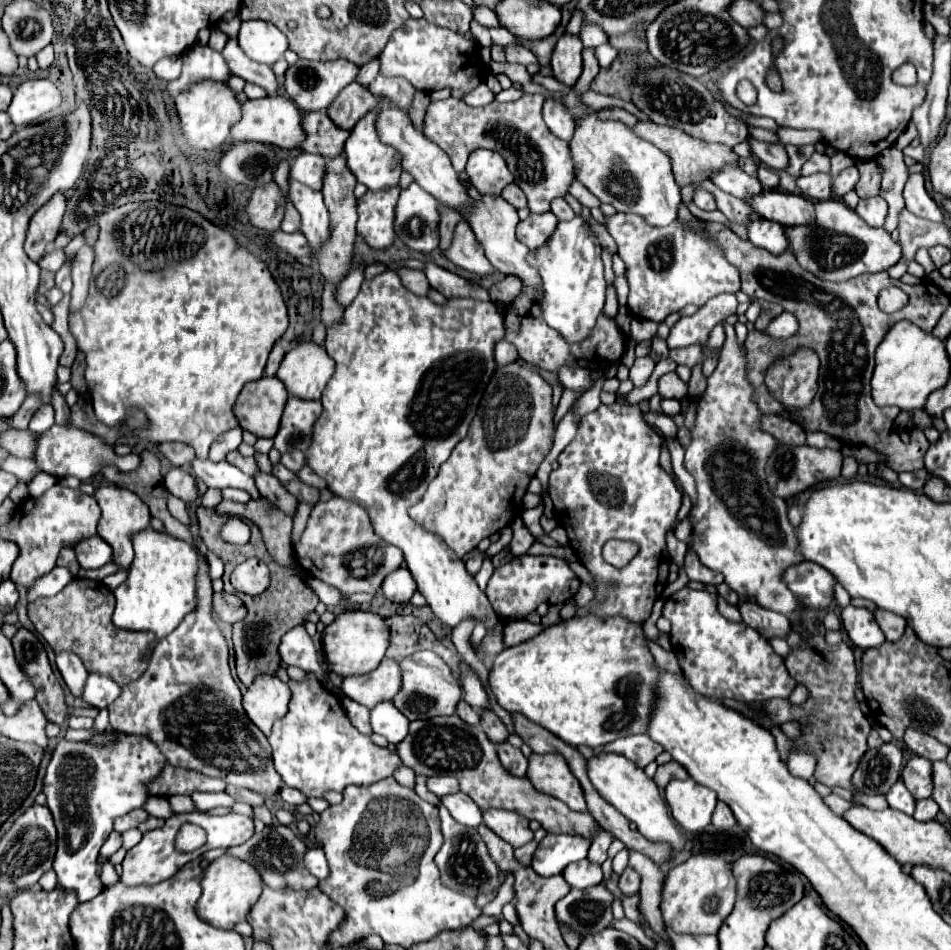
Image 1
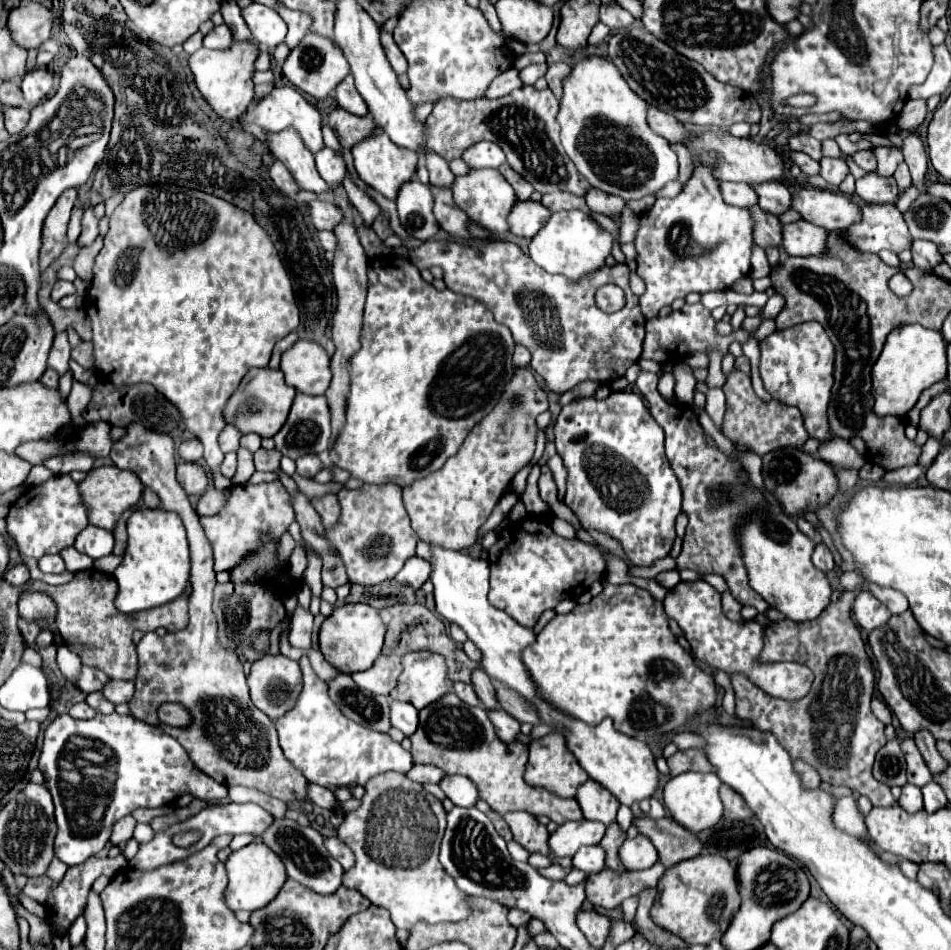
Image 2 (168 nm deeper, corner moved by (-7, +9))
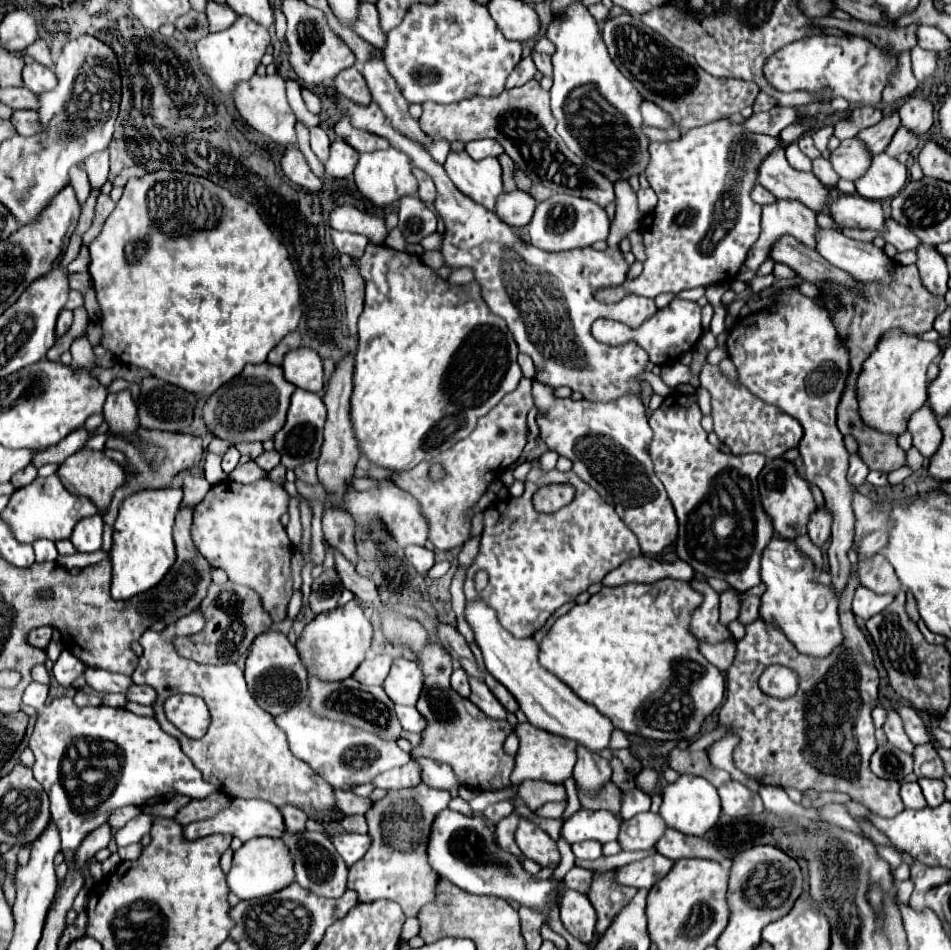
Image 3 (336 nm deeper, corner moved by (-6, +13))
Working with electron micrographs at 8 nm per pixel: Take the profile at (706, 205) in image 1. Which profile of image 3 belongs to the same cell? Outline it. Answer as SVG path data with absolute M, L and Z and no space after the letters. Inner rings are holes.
M754 185L754 189L752 189L752 199L754 199L758 205L768 205L768 203L774 203L774 201L776 201L776 197L774 197L768 189L764 189L764 187L760 187L760 185Z

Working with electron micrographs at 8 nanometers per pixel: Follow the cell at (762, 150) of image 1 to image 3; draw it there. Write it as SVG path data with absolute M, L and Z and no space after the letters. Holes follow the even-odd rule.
M824 157L814 159L814 175L816 175L826 187L836 187L836 183L838 183L838 179L840 179L838 173L832 169L830 161L824 159Z

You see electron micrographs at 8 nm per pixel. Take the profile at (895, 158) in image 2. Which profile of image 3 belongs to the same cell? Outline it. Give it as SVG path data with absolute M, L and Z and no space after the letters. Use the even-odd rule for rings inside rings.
M900 127L900 129L896 131L896 135L892 137L886 153L892 155L892 157L896 157L896 155L902 153L902 151L910 153L910 151L914 151L914 149L918 147L918 143L920 143L920 137L918 137L918 135L914 135L914 133L908 131L906 127Z

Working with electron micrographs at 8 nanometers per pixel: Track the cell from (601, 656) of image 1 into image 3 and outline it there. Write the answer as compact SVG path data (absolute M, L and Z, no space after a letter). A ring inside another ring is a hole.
M668 577L654 581L654 583L646 583L646 585L644 583L626 583L626 585L618 585L618 587L602 587L602 591L592 595L588 599L588 603L576 605L566 615L556 619L556 623L552 625L552 629L548 631L548 635L540 643L540 663L550 673L560 677L560 681L564 681L582 701L594 705L604 717L608 717L612 721L614 729L620 729L624 733L650 737L650 739L662 739L662 741L694 741L696 735L700 733L704 721L722 703L724 689L726 689L724 675L712 663L706 661L706 657L698 649L700 641L690 631L690 615L692 615L692 611L696 611L700 607L700 599L702 599L702 595L698 591L694 591L688 581L678 581L678 579L668 579Z

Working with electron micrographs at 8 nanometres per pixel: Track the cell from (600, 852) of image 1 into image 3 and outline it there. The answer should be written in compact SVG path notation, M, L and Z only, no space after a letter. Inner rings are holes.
M584 745L576 747L576 767L574 767L574 779L576 783L590 795L594 795L610 777L612 777L612 767L608 759L592 753Z

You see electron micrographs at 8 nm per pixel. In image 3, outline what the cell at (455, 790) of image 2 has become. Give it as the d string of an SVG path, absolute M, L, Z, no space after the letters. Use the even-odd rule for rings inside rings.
M412 759L420 765L422 773L422 783L426 783L428 787L434 787L434 789L446 789L450 791L452 787L458 787L460 783L454 779L452 775L452 767L448 765L442 765L442 763L436 763L432 759Z

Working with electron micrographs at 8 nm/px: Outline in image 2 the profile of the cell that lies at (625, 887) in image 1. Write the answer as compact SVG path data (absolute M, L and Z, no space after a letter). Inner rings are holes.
M637 835L635 839L627 839L623 847L619 849L619 859L629 871L643 871L653 867L653 851L655 847L645 839L643 835Z

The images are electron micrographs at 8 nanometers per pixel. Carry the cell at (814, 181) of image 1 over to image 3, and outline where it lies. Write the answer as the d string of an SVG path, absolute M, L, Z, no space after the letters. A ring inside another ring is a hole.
M858 137L844 139L840 147L830 155L832 167L838 171L842 179L848 179L848 181L856 181L858 177L862 177L868 171L870 161L872 161L872 155Z

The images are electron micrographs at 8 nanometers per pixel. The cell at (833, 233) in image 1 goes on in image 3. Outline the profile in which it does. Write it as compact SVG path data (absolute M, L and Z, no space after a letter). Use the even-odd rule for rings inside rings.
M888 217L888 229L880 235L884 237L886 243L892 243L900 253L908 251L908 249L916 249L920 245L920 239L916 239L916 235L912 231L908 231L904 225L896 223L890 217Z

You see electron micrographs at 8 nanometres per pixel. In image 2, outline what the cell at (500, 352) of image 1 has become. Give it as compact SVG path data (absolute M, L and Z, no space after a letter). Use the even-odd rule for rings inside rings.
M517 345L517 347L515 347L515 353L513 353L513 363L515 363L515 367L527 367L529 361L531 361L531 355L529 355L527 347Z

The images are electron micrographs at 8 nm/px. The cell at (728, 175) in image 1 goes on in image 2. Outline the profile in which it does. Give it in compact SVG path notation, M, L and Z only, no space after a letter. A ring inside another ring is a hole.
M763 181L763 183L749 183L749 185L759 197L759 207L765 207L765 211L779 215L791 207L791 193L783 183Z

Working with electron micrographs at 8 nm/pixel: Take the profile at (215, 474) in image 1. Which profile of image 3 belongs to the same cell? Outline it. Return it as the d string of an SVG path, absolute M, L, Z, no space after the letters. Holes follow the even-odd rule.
M230 447L230 449L224 453L224 457L222 457L222 469L224 469L224 473L230 473L230 471L238 465L238 459L240 459L238 449L236 449L236 447Z

